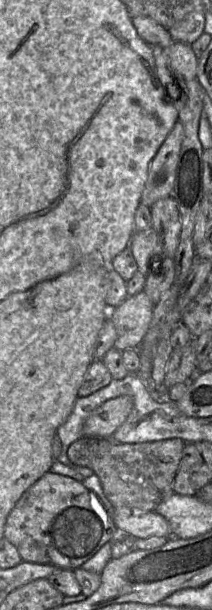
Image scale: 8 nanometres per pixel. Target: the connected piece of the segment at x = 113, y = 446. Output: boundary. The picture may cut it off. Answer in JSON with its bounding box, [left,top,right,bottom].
[67,437,185,512]

